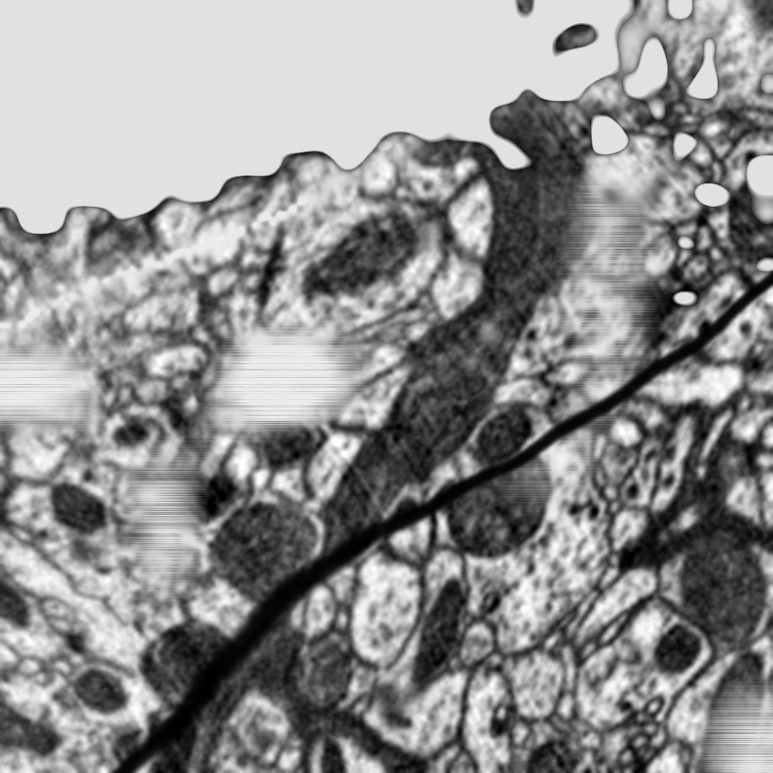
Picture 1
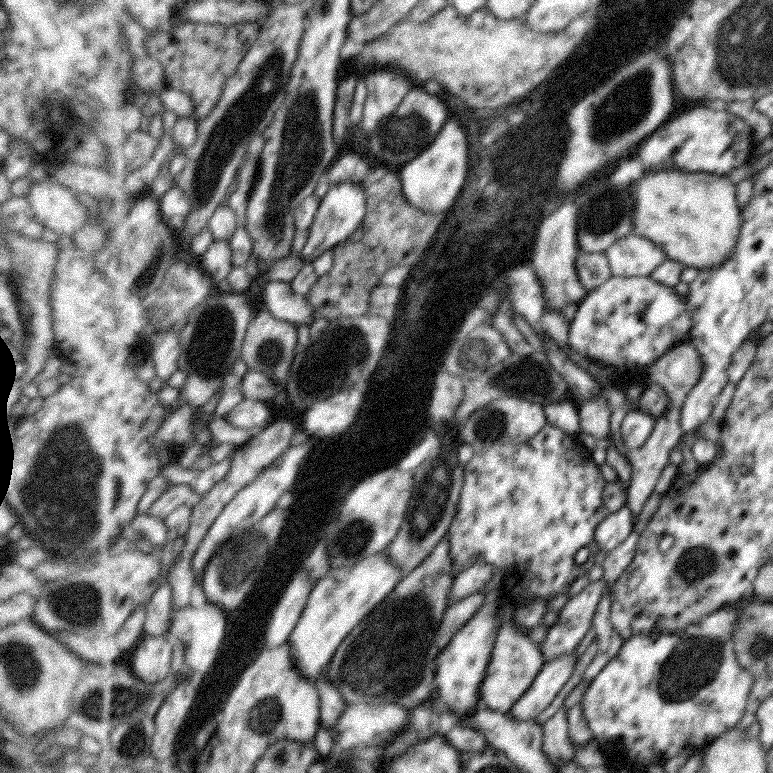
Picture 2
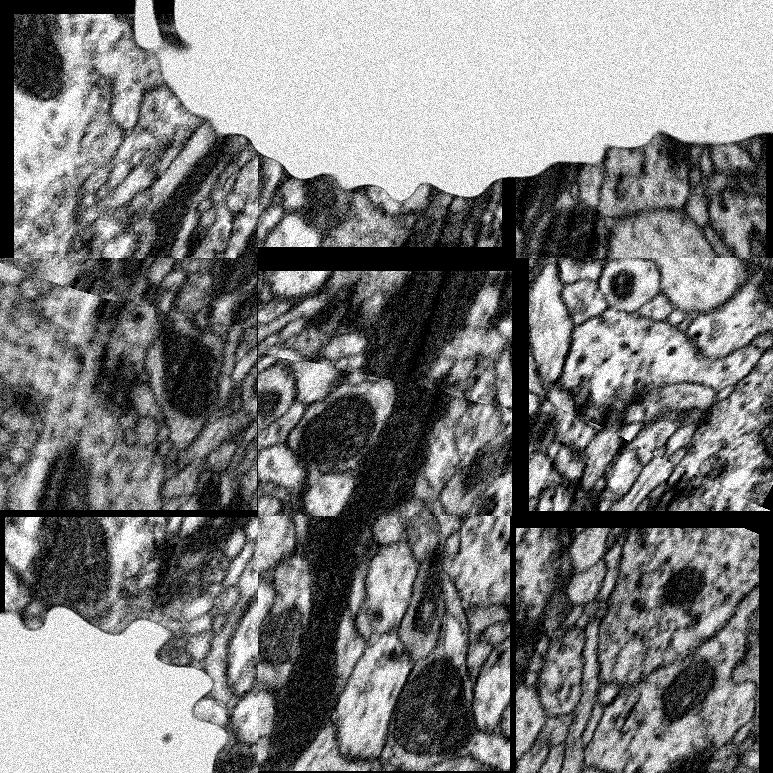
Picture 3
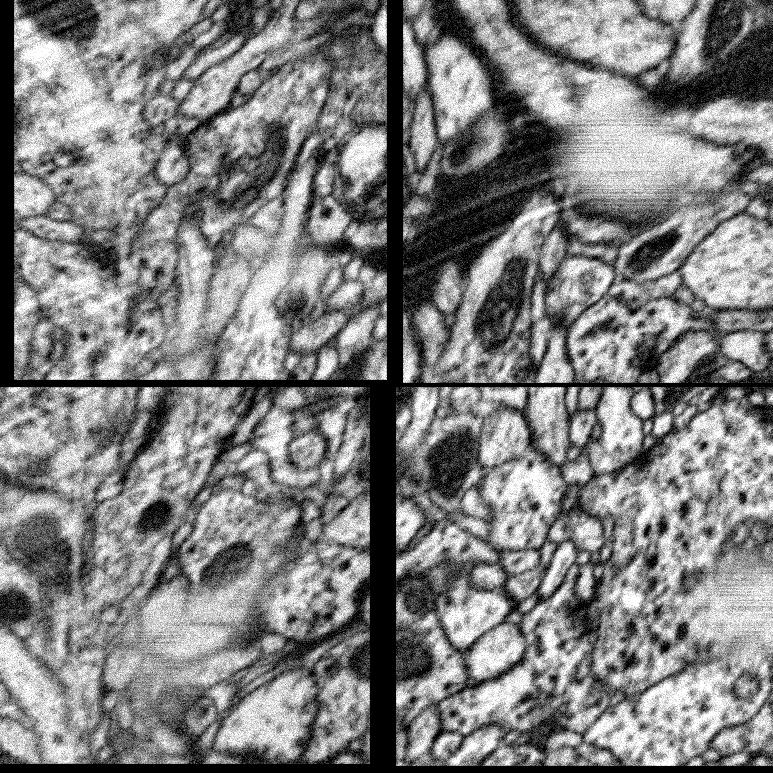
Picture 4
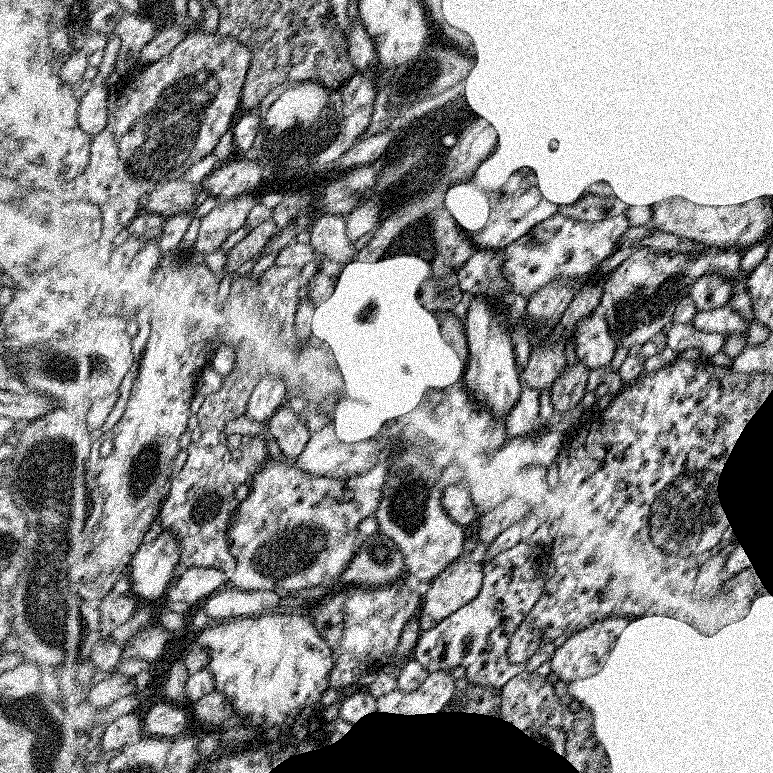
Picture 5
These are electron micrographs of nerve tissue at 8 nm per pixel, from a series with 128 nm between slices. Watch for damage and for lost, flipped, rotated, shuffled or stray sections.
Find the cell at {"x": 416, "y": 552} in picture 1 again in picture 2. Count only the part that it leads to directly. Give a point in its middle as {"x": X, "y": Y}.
{"x": 337, "y": 604}

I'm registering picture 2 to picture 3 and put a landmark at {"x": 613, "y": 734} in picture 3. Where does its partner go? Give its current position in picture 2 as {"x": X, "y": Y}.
{"x": 605, "y": 701}

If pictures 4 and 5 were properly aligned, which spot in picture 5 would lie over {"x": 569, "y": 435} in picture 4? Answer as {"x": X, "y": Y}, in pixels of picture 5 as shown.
{"x": 518, "y": 367}

